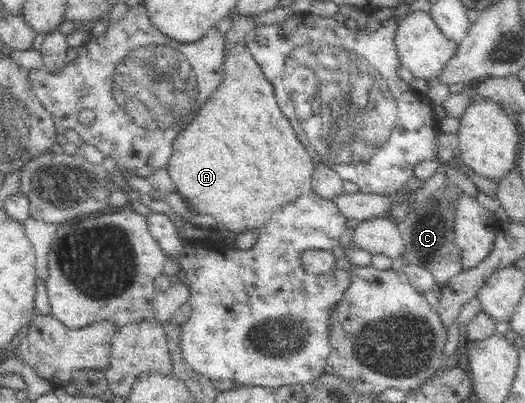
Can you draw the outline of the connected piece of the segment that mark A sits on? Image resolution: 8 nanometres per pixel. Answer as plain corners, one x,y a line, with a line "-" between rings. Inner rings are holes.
244,42
235,44
225,53
223,78
218,90
208,102
203,102
204,106
192,122
175,135
167,171
178,193
196,213
211,214
229,231
239,233
262,228
279,206
310,191
317,159
312,156
310,160
308,152
298,142
290,122
276,104
272,84

